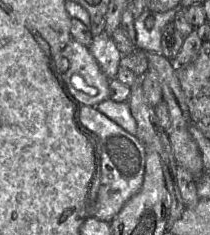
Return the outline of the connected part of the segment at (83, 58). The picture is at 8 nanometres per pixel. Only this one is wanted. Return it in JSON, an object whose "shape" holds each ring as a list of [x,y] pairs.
{"shape":[[[73,38],[58,55],[56,68],[70,94],[81,105],[96,106],[109,99],[110,80],[89,48]]]}

